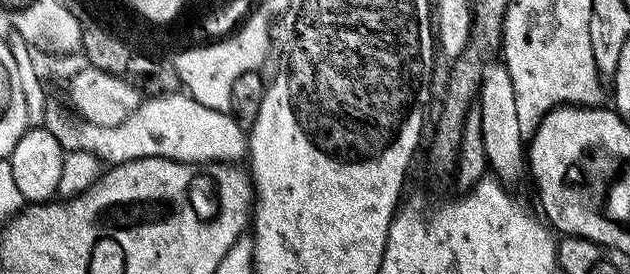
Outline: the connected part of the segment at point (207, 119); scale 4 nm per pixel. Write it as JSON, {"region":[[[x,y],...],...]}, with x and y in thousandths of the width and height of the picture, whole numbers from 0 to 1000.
{"region":[[[281,328],[252,350],[238,350],[224,361],[219,391],[202,423],[187,460],[149,460],[138,445],[122,449],[122,467],[106,467],[95,438],[75,442],[73,464],[86,489],[86,504],[103,547],[111,555],[151,555],[160,588],[183,606],[198,599],[208,584],[225,577],[263,577],[281,584],[290,599],[375,599],[389,580],[394,551],[394,515],[389,471],[371,445],[371,431],[362,409],[333,401],[333,387],[321,387],[308,354]]]}

